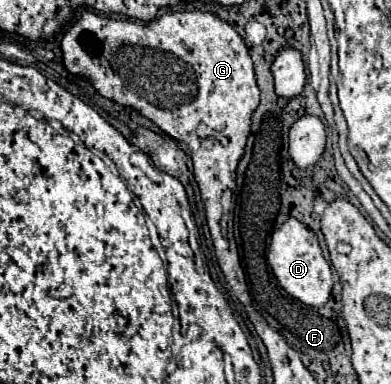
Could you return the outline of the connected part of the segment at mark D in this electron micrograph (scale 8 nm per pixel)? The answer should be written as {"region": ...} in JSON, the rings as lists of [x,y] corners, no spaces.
{"region":[[[289,218],[281,228],[273,232],[267,262],[277,278],[277,282],[297,300],[301,300],[307,306],[323,306],[333,288],[333,276],[327,260],[321,254],[317,236],[313,230],[309,230],[305,224],[301,224],[295,218]]]}

